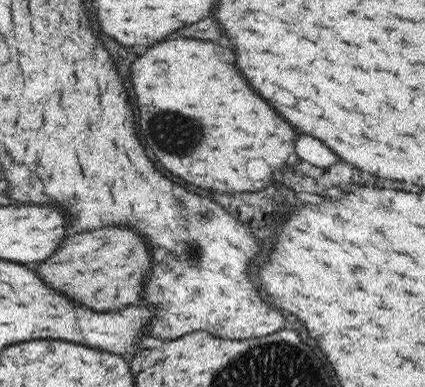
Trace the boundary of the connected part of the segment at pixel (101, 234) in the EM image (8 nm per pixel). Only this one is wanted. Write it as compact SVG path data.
M103 227L64 237L51 257L39 261L37 275L69 299L97 311L115 311L138 303L144 296L144 279L152 269L144 237L127 227Z

